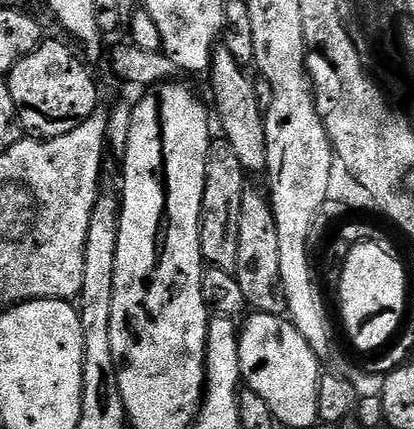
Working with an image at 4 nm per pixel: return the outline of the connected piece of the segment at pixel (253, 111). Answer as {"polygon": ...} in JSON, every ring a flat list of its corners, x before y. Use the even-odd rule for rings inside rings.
{"polygon":[[218,46,213,51,212,61,207,70,207,78,211,85,213,106,216,118,223,131,224,140,235,151,241,168,248,174,264,174,266,169,266,133,263,111,255,100,255,91,252,80,246,79,244,68,232,58,225,46]]}

